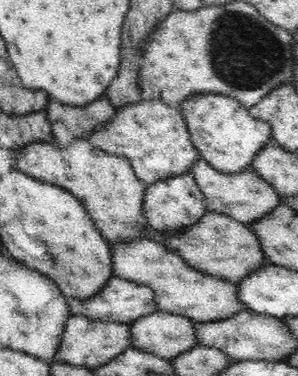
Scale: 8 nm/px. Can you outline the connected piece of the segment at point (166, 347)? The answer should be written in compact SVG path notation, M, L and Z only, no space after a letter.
M155 311L129 324L131 344L139 350L170 360L201 345L196 339L194 324L195 321L186 316Z

